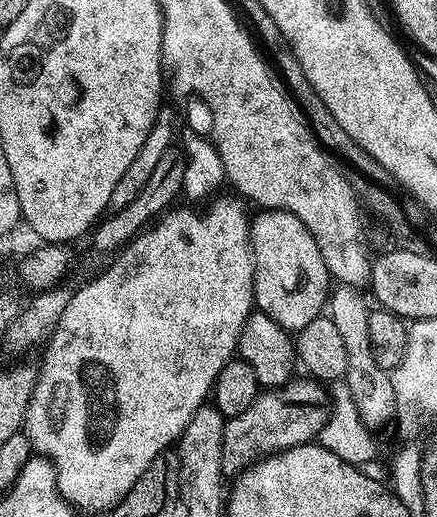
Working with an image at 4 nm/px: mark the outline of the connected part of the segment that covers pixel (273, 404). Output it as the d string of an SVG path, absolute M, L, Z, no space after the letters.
M290 380L278 388L258 393L251 408L228 419L222 428L222 472L225 476L241 476L261 462L263 456L280 454L296 446L312 443L320 435L327 417L322 387L316 381Z

